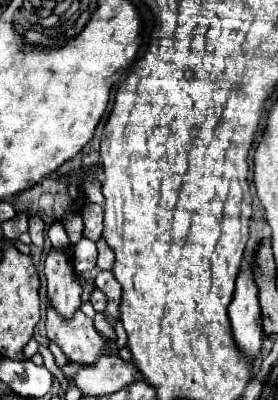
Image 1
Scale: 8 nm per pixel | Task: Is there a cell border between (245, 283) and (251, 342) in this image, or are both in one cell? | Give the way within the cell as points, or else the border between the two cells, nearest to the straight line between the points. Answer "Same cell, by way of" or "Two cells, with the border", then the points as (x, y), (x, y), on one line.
Same cell, by way of (243, 331)

